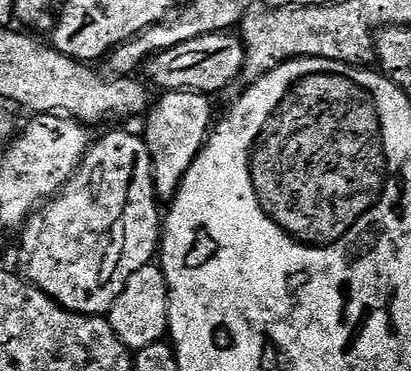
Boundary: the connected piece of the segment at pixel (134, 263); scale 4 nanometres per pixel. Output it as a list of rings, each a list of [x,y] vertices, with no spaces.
[[[114,131],[111,135],[106,135],[102,140],[95,142],[86,155],[82,158],[82,163],[78,167],[78,172],[66,182],[65,187],[52,199],[47,199],[35,210],[34,214],[26,220],[21,228],[22,248],[18,251],[18,259],[22,262],[21,274],[30,282],[33,287],[38,287],[48,297],[56,300],[61,307],[69,311],[75,311],[81,315],[101,315],[105,316],[112,309],[116,297],[124,289],[128,277],[136,273],[136,269],[144,269],[151,266],[153,257],[160,247],[160,211],[158,215],[160,200],[154,193],[154,174],[152,173],[152,161],[146,148],[146,140],[141,134],[129,135],[126,131]]]

